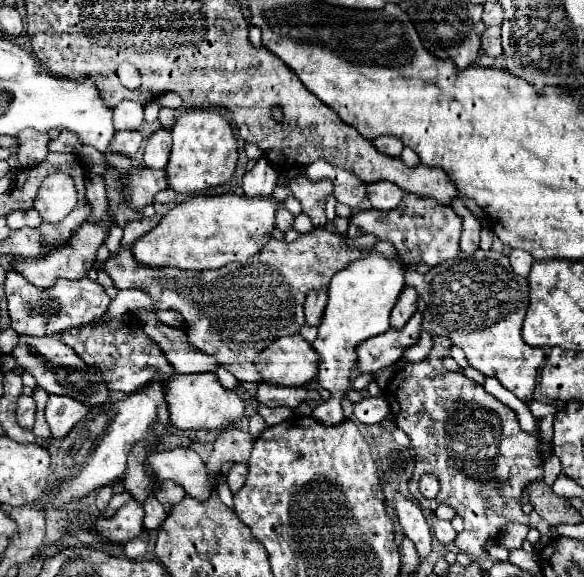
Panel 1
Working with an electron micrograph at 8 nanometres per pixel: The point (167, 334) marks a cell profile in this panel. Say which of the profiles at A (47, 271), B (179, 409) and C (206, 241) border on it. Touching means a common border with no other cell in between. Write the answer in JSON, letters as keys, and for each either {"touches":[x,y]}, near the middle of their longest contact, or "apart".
{"A":"apart","B":{"touches":[194,372]},"C":"apart"}

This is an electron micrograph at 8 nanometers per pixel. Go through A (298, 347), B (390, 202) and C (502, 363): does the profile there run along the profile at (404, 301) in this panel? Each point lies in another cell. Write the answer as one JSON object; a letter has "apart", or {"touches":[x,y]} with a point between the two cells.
{"A":"apart","B":"apart","C":{"touches":[416,289]}}

